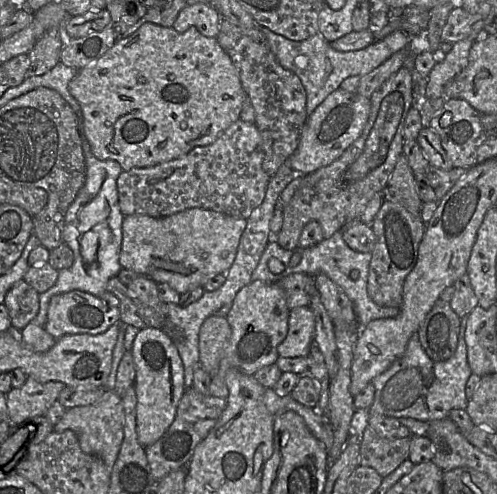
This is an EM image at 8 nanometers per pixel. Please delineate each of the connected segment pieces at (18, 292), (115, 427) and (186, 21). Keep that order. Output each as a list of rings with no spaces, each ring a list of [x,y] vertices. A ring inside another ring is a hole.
[[[24,279],[9,289],[3,304],[9,311],[12,327],[22,330],[35,318],[40,308],[39,295]]]
[[[106,391],[93,404],[67,409],[54,425],[55,432],[61,433],[64,430],[72,430],[76,434],[84,453],[99,457],[107,468],[112,469],[124,438],[124,412],[121,397],[115,391]]]
[[[196,3],[180,11],[173,28],[183,33],[189,27],[195,26],[204,36],[217,38],[221,19],[222,16],[212,5]]]

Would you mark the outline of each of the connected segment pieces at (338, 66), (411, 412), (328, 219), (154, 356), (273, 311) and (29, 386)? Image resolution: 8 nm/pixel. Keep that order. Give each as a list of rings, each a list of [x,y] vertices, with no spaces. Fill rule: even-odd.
[[[260,27],[265,35],[272,53],[278,63],[293,72],[301,81],[306,91],[307,120],[315,109],[348,77],[361,77],[370,73],[398,51],[405,49],[411,42],[412,36],[401,30],[396,30],[383,39],[373,42],[368,47],[357,50],[340,52],[334,50],[328,41],[320,34],[316,34],[303,41],[293,41],[274,33],[266,27]]]
[[[467,317],[460,318],[457,348],[446,361],[431,360],[424,351],[417,332],[414,333],[403,355],[371,381],[375,395],[373,403],[368,408],[369,414],[430,422],[448,418],[453,409],[465,410],[468,402],[465,392],[466,384],[472,374],[467,360],[465,343],[466,322]]]
[[[401,67],[387,79],[370,98],[368,121],[361,135],[327,166],[304,175],[300,187],[283,209],[283,223],[277,235],[278,244],[287,250],[299,246],[304,226],[317,221],[322,227],[324,239],[354,219],[360,219],[367,203],[378,192],[384,192],[403,149],[403,128],[413,101],[412,74]]]
[[[153,327],[140,329],[133,342],[132,355],[136,370],[136,430],[139,443],[146,448],[155,443],[175,419],[177,406],[186,389],[183,363],[169,335]]]
[[[255,280],[239,290],[226,316],[232,333],[219,371],[211,376],[209,391],[212,396],[227,400],[229,390],[225,373],[228,368],[236,367],[245,374],[254,375],[260,368],[276,363],[279,358],[277,348],[287,336],[289,313],[286,294],[278,283]]]
[[[27,377],[21,387],[12,387],[6,394],[8,422],[18,425],[45,415],[65,387],[66,385],[59,381],[41,383],[32,377]]]

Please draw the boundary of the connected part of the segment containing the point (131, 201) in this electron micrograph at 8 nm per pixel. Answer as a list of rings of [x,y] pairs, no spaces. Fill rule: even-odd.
[[[238,119],[210,145],[195,147],[180,158],[151,167],[122,171],[117,179],[119,207],[124,216],[165,217],[190,208],[203,208],[248,219],[264,200],[270,177],[263,170],[262,138],[255,123]]]

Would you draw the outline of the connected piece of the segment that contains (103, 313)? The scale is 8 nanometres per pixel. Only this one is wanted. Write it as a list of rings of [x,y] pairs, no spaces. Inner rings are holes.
[[[81,291],[54,295],[48,306],[45,330],[55,339],[68,334],[101,334],[120,321],[120,308],[106,305],[99,296]]]

